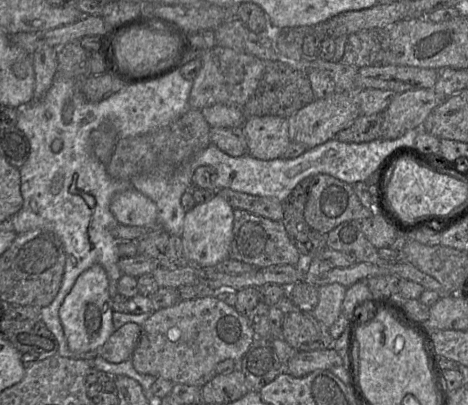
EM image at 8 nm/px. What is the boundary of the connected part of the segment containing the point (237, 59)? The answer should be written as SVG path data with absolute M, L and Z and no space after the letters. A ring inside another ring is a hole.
M216 45L200 53L202 66L193 79L188 103L202 109L217 103L242 107L256 90L263 75L265 61L251 54Z

